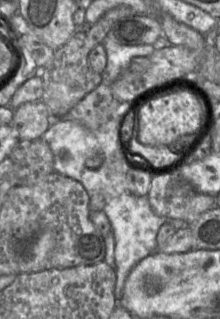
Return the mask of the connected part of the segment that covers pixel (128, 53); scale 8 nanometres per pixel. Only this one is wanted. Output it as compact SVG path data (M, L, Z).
M110 30L102 42L107 55L107 64L103 72L104 80L113 82L128 70L134 57L150 57L155 51L154 45L124 45L119 43Z

